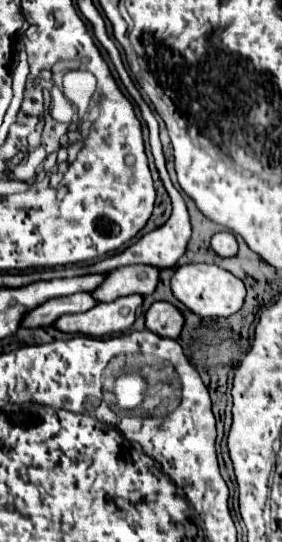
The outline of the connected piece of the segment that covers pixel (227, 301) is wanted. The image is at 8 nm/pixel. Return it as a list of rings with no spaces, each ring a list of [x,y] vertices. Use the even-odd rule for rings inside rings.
[[[185,263],[179,265],[171,277],[171,289],[173,295],[185,303],[191,311],[195,311],[201,319],[205,317],[229,317],[233,313],[237,313],[243,303],[245,303],[245,283],[235,277],[233,273],[211,265],[211,263]]]

